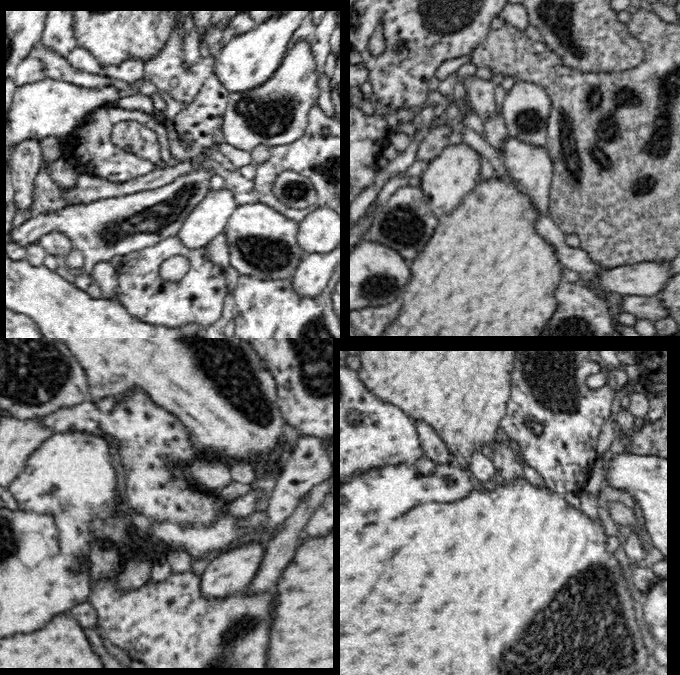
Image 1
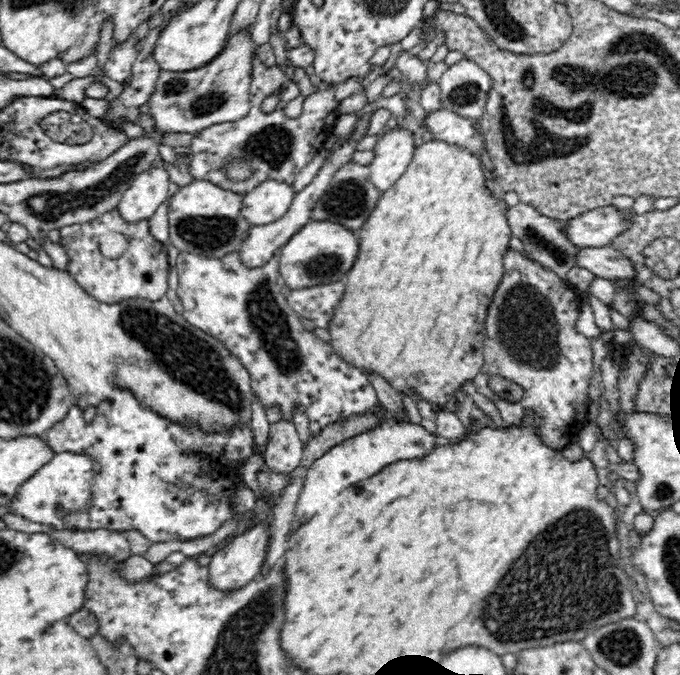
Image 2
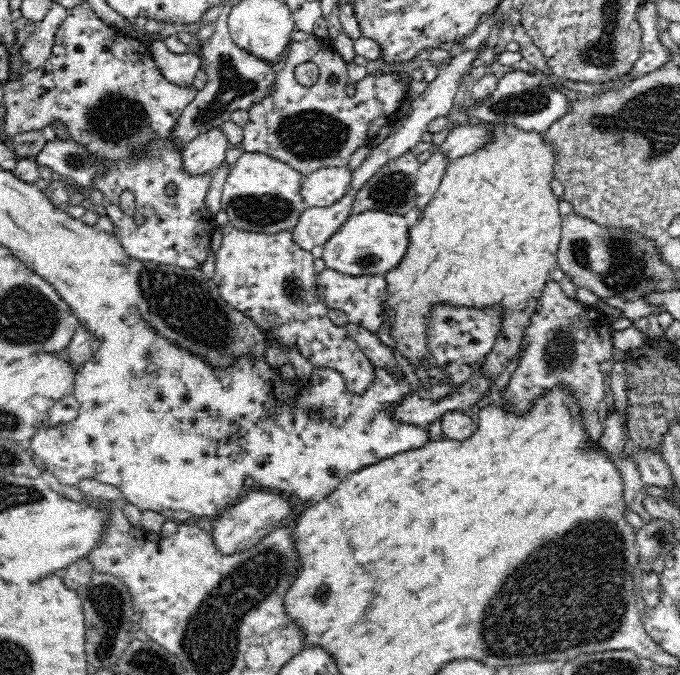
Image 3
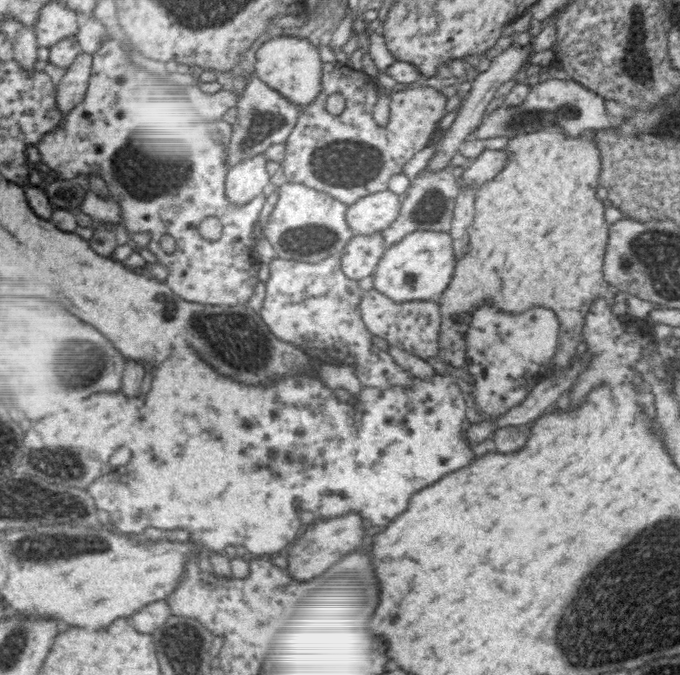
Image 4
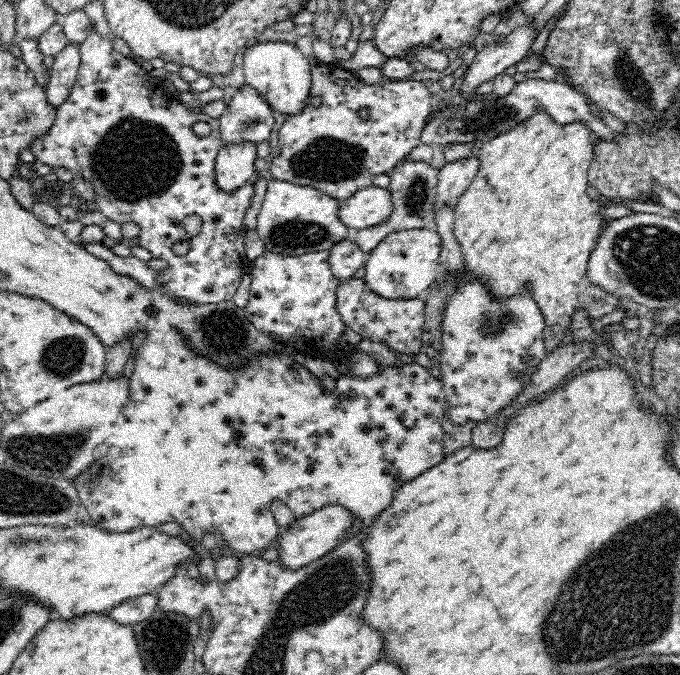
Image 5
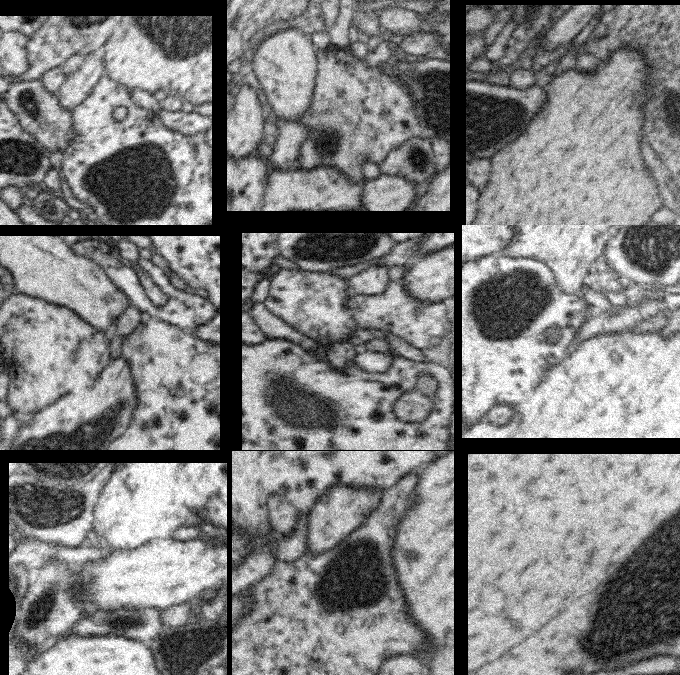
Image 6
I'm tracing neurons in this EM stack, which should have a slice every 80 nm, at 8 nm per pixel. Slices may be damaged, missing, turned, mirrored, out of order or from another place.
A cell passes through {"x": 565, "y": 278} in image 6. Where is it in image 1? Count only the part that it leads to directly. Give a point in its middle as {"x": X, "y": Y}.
{"x": 445, "y": 357}

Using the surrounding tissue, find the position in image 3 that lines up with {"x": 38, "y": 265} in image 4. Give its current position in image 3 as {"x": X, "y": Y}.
{"x": 0, "y": 212}

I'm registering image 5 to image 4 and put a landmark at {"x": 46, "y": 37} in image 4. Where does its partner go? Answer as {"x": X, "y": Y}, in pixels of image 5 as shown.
{"x": 28, "y": 32}

